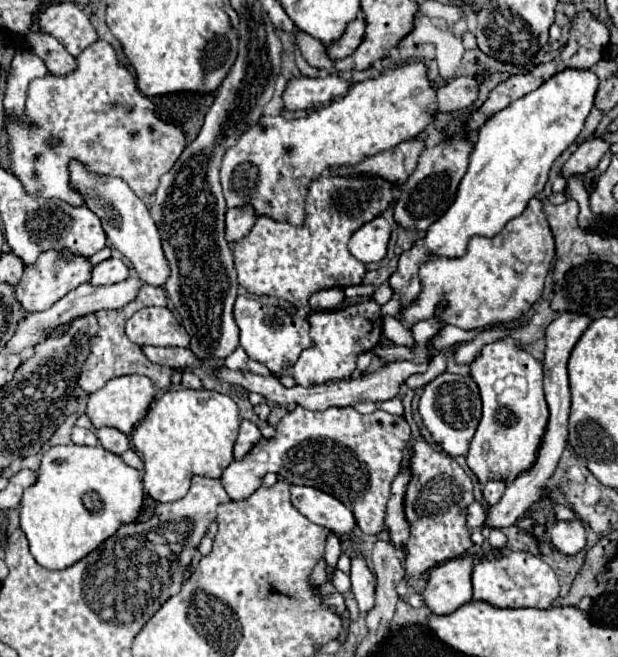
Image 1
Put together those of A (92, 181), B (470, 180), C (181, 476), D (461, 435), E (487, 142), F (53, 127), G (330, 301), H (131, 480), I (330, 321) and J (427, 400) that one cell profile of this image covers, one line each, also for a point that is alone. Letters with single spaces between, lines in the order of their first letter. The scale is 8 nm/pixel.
A
B E
C
D J
F
G
H
I

